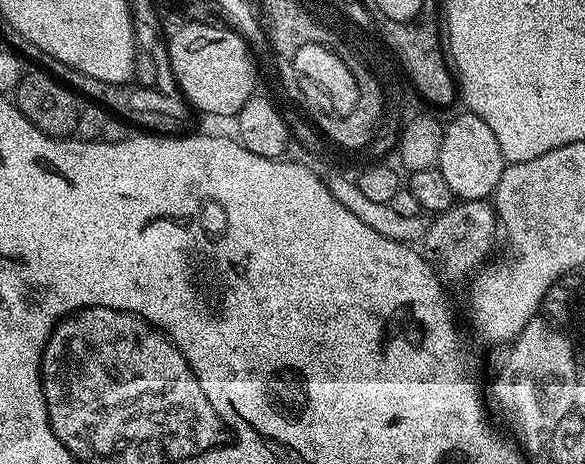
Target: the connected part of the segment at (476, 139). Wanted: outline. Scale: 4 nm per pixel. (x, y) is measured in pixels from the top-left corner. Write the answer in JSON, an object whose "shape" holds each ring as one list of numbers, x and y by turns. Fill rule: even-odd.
{"shape":[[470,112,462,113,451,123,446,123,437,169,441,176,445,176,449,188,453,188,456,199,464,202,478,198,487,200,500,189,499,181,502,178,504,181,505,178,505,159,501,144,497,144,497,136,493,136,493,131,489,129,489,124,485,124,485,120]]}

